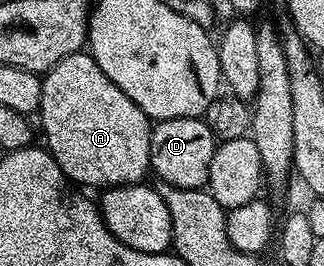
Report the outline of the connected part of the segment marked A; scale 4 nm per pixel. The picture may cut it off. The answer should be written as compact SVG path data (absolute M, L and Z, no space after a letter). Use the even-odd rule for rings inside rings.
M89 53L70 54L57 62L51 70L45 71L42 78L42 130L46 133L45 149L56 160L56 164L64 171L71 183L79 187L98 186L132 186L143 181L150 168L150 132L151 119L135 102L128 97L96 64Z

